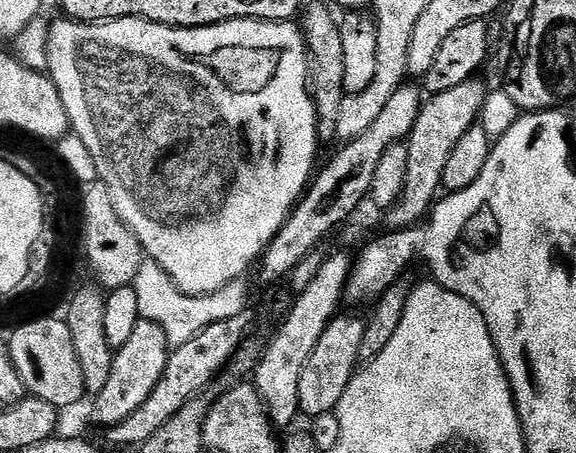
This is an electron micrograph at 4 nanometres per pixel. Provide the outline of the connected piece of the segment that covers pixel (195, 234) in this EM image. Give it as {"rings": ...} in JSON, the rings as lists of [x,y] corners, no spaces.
{"rings":[[[64,16],[58,18],[58,22],[54,21],[49,28],[47,73],[57,85],[72,133],[87,146],[95,162],[98,179],[111,192],[115,212],[119,212],[127,228],[131,228],[146,255],[156,261],[185,294],[211,294],[240,279],[245,274],[244,270],[252,262],[254,265],[271,240],[275,240],[294,206],[301,201],[301,195],[318,165],[317,110],[313,106],[311,83],[307,77],[305,37],[301,34],[300,25],[289,20],[266,22],[255,18],[235,18],[231,22],[218,22],[215,26],[186,28],[164,26],[146,18],[115,18],[108,22],[73,22]]]}

